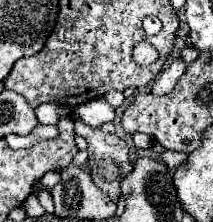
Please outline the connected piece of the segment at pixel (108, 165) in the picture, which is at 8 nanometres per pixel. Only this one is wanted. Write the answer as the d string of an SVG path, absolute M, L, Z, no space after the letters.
M78 116L74 120L76 134L84 136L88 142L90 176L100 190L108 192L116 202L120 194L120 176L126 176L132 168L128 160L128 144L122 138L100 138L100 132L86 126Z

